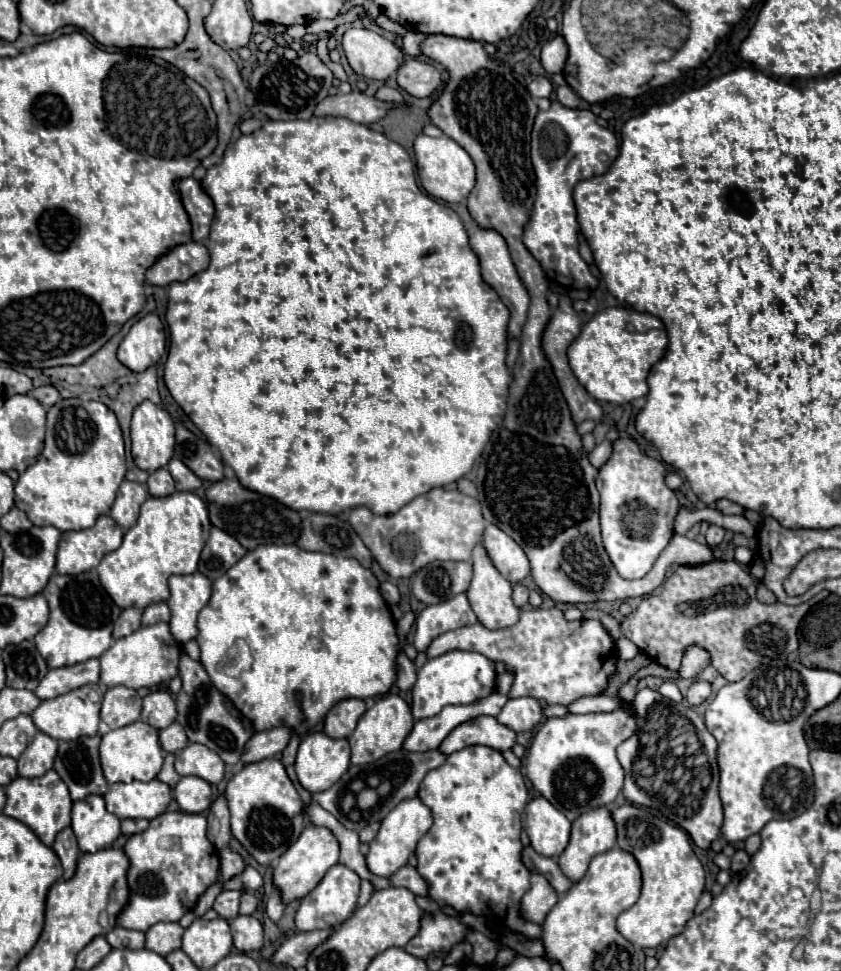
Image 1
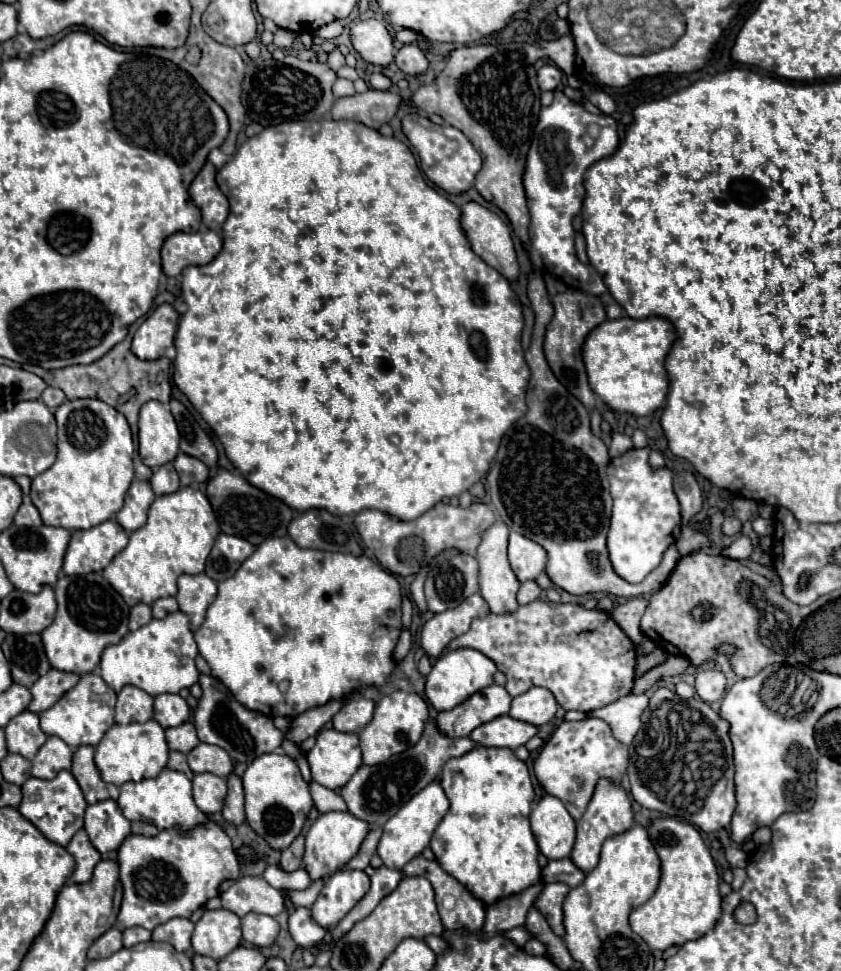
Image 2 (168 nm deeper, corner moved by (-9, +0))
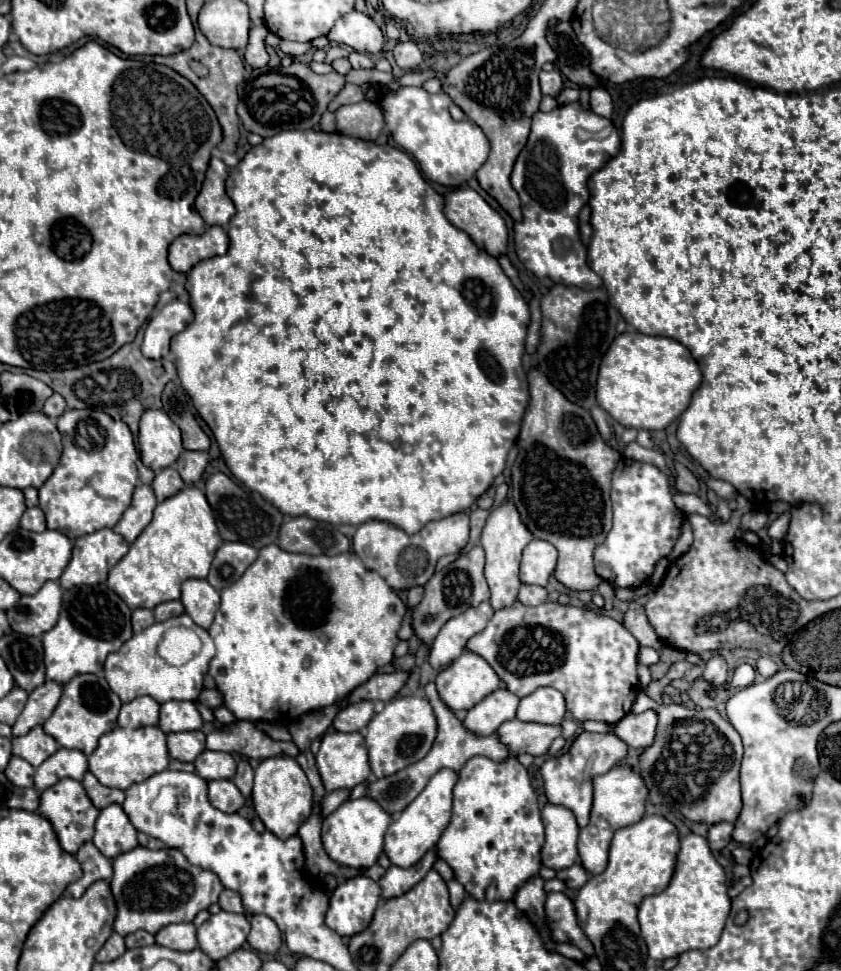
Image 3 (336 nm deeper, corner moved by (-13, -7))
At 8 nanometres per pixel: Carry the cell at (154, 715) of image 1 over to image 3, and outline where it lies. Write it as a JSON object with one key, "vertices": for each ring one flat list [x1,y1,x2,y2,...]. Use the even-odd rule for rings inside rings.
{"vertices":[[169,700,161,704,161,718,159,718,159,728,169,734,169,732,187,732,187,730,201,730,201,716,195,708,193,702,177,702]]}

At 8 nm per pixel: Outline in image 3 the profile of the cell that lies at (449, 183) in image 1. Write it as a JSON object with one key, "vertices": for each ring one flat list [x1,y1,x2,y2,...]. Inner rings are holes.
{"vertices":[[401,88,397,94,387,94,381,98,385,124,403,150,415,156,421,172,449,188,463,186,469,178,473,178,475,168,481,168,489,158,489,142,479,126,469,120,455,122,449,116,451,98,447,94,429,94,423,88]]}

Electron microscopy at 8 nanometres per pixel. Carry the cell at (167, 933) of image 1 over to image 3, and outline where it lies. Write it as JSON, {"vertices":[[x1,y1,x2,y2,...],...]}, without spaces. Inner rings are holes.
{"vertices":[[191,922,169,924,157,932,157,944,167,946,171,950,187,952,197,948,197,928]]}

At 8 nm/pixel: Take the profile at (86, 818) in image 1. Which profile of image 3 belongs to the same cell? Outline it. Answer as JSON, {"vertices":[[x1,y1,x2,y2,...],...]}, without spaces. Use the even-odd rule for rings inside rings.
{"vertices":[[111,804,99,812,93,844,107,858,115,858,137,846,137,830,119,804]]}

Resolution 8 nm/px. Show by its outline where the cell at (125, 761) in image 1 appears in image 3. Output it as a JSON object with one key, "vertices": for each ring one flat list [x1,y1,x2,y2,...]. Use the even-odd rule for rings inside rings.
{"vertices":[[157,726,137,728,137,730,123,730,115,728,101,736,97,750,89,756,89,770,93,776,109,788,127,790,133,782,143,782,153,774,167,770,169,766,169,752,165,734]]}

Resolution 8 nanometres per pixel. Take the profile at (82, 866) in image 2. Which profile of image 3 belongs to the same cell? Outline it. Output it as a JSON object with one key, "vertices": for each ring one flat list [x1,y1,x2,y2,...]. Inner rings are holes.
{"vertices":[[85,842,79,852,75,854,75,858,79,860,81,868,83,868,83,876,73,882,67,890,73,898,79,898,93,882,97,880,109,880,113,876,113,868,111,868,111,860,105,858,93,842]]}

